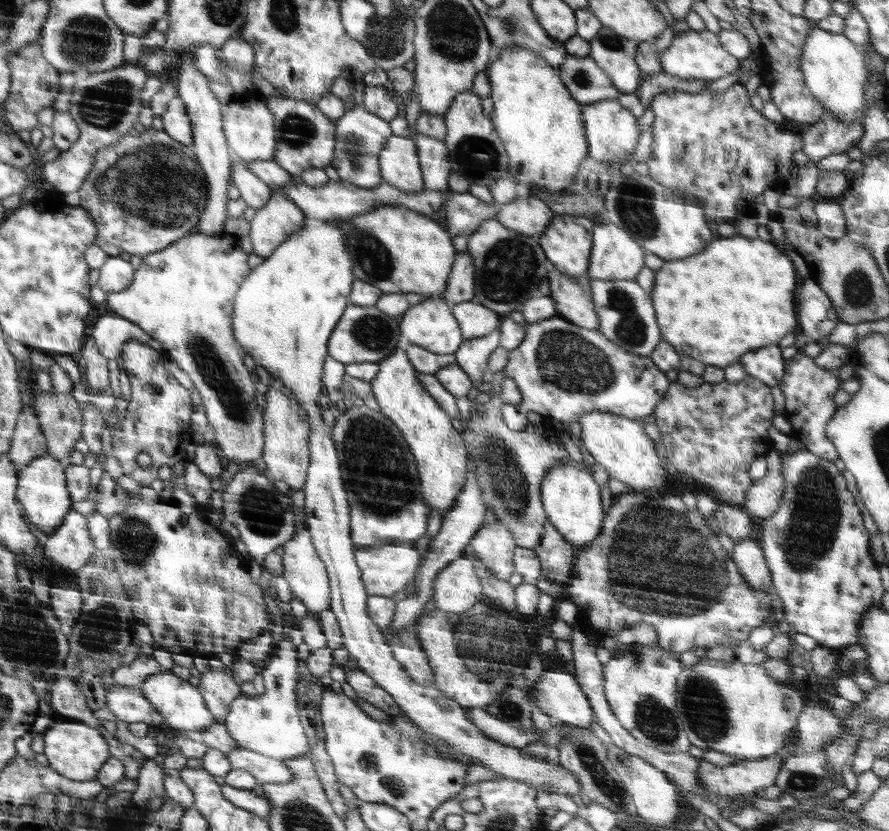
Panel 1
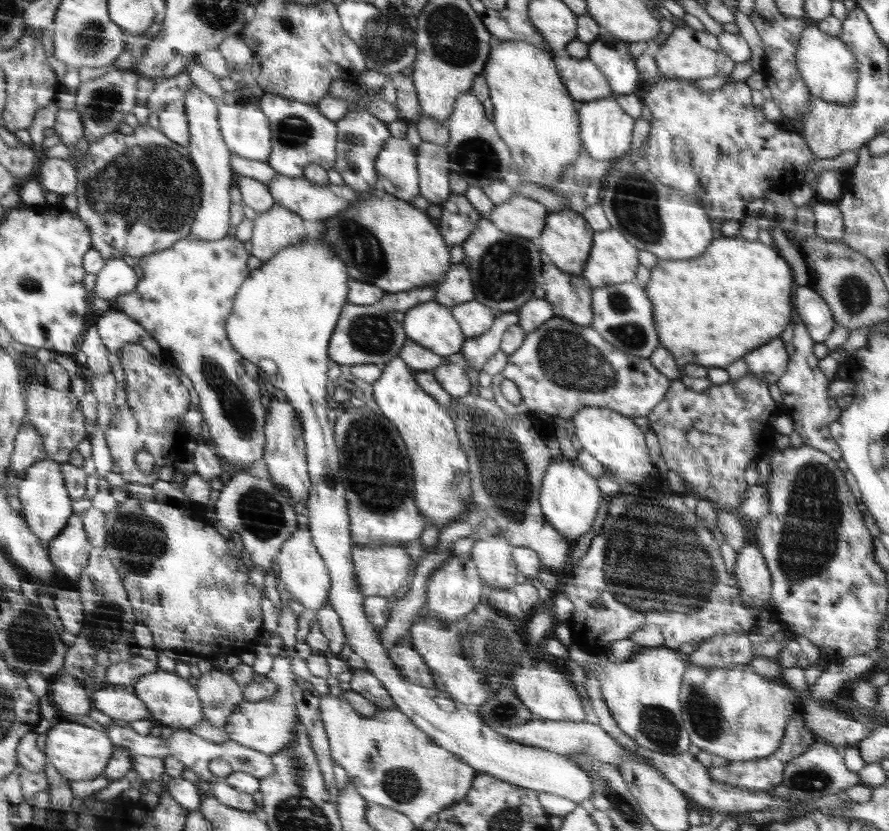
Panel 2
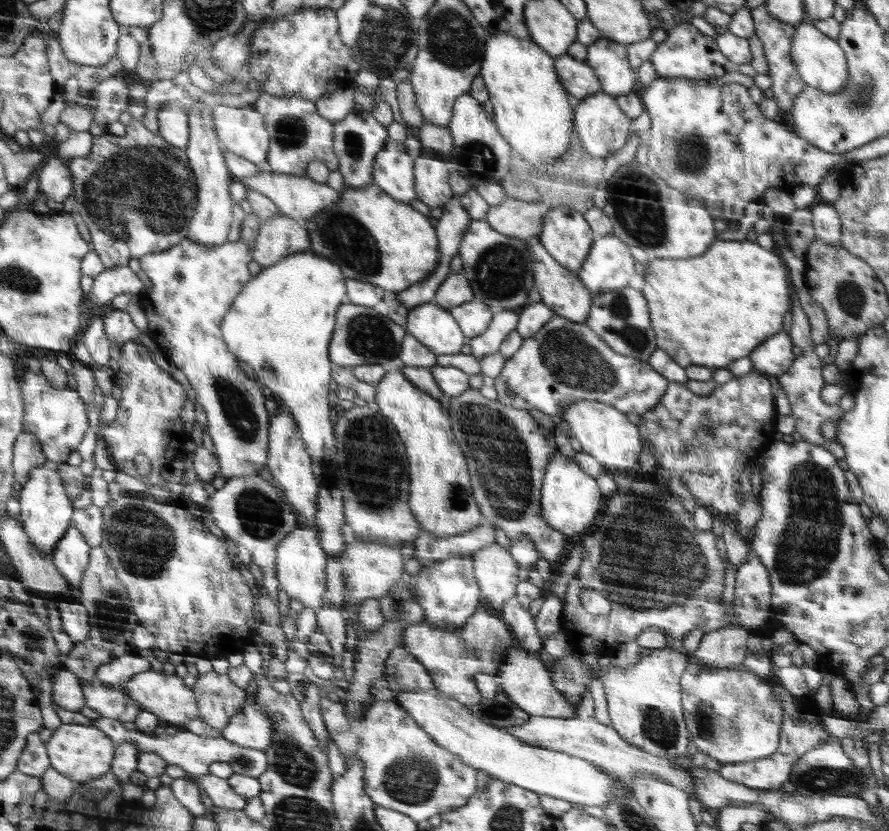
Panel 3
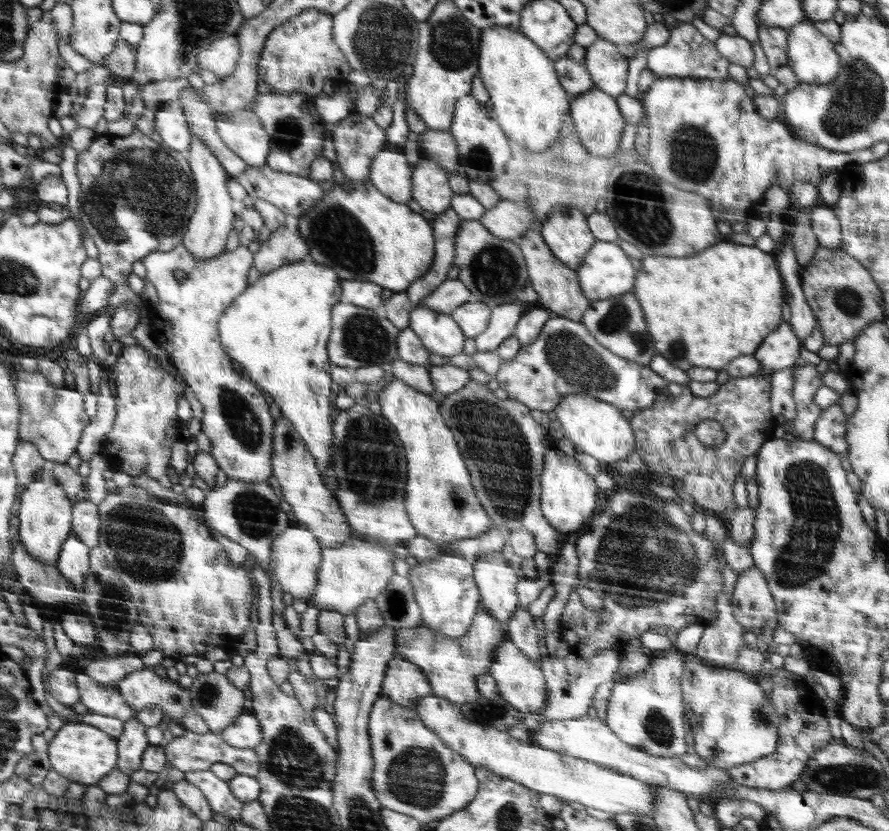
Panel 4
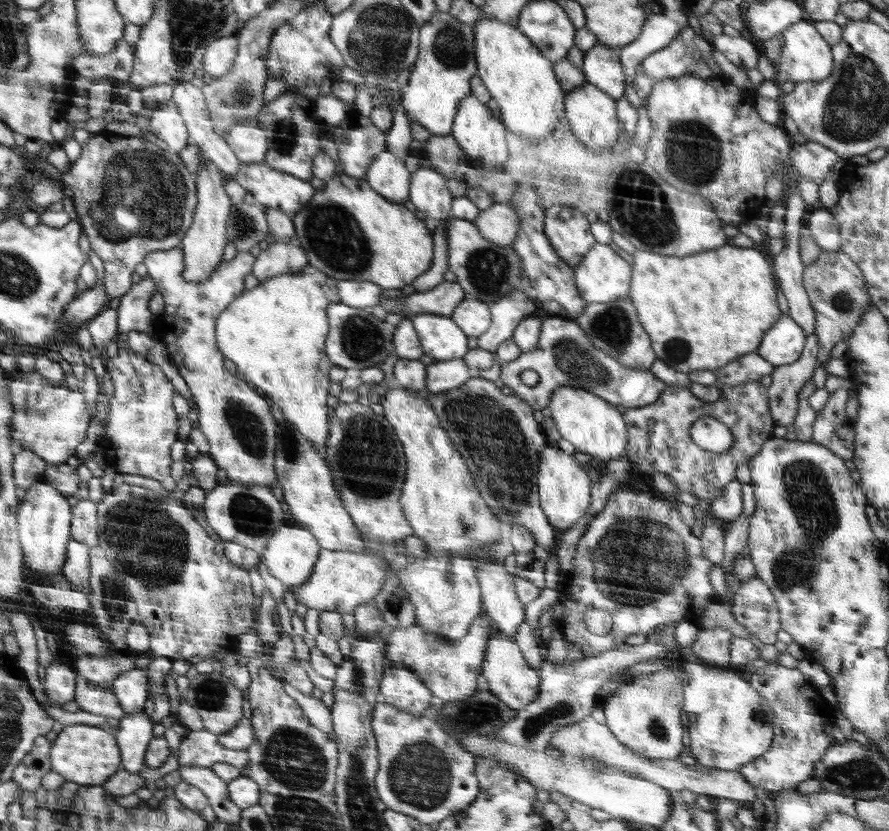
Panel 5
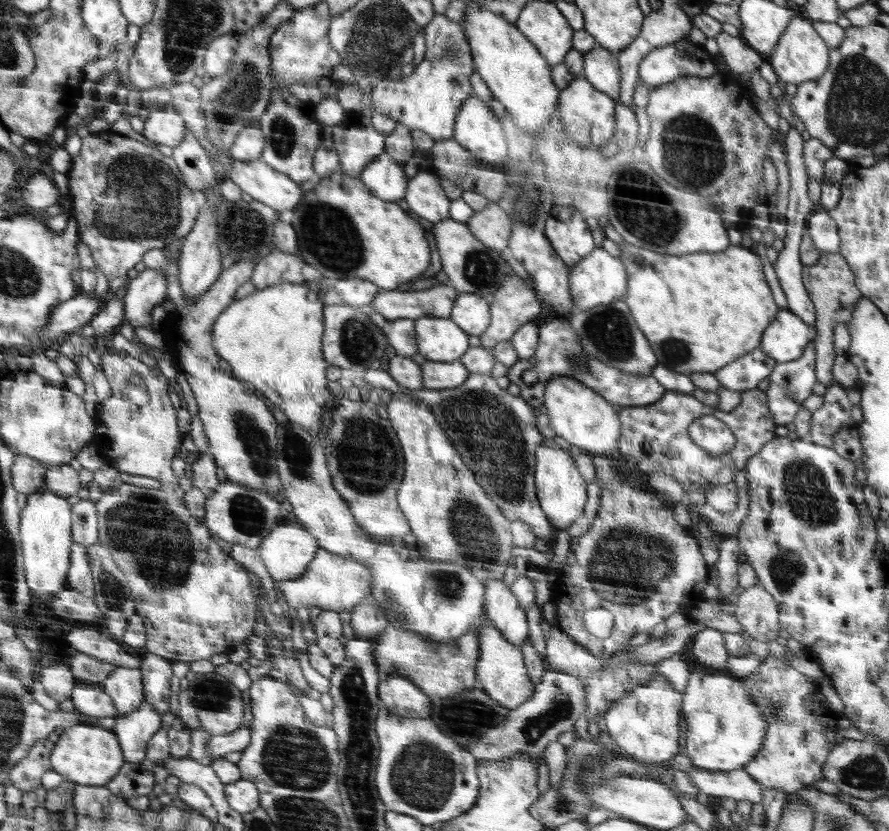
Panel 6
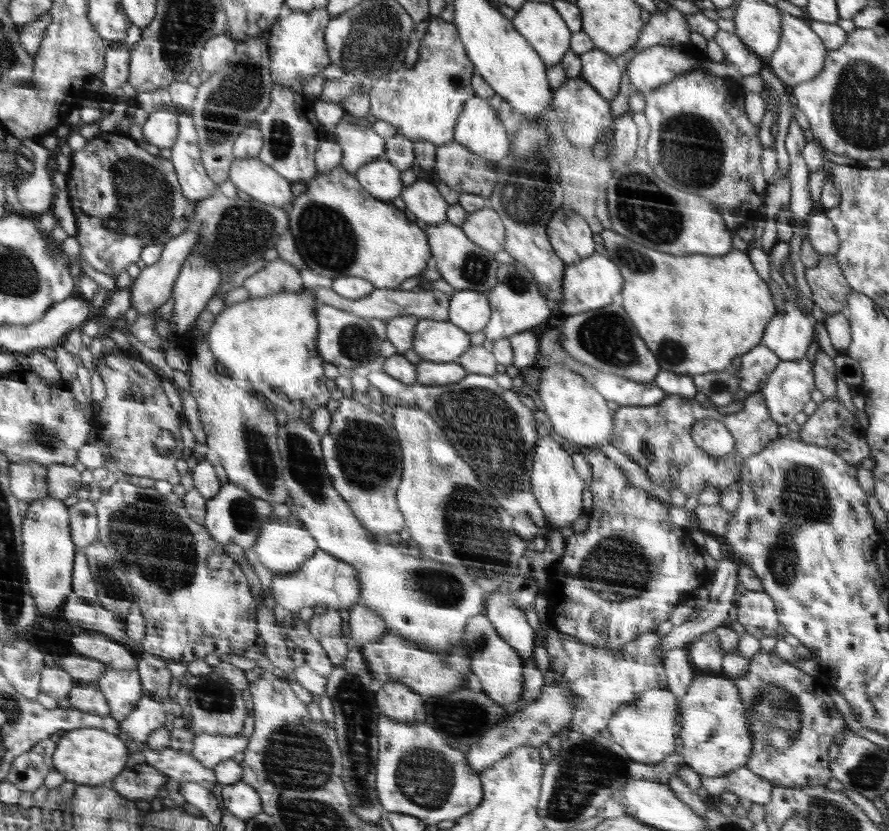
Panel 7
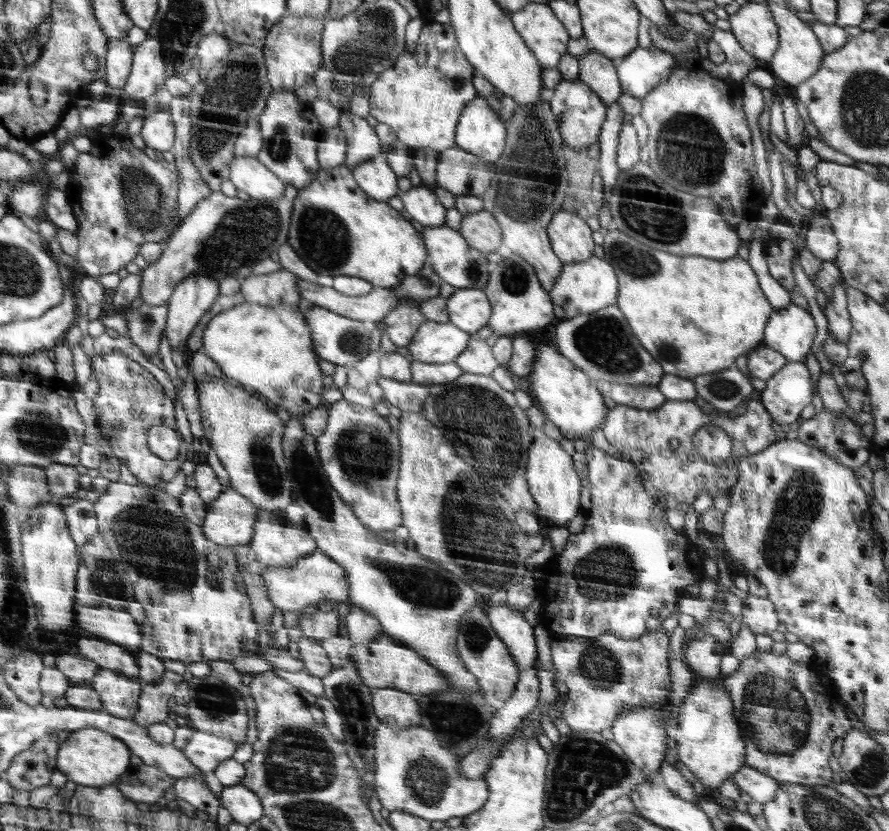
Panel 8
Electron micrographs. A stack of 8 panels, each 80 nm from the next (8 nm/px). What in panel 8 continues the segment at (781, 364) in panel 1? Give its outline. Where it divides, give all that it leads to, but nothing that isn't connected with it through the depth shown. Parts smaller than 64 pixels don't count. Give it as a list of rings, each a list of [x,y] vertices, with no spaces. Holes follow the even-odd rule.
[[[790,303],[782,308],[773,308],[763,341],[788,361],[803,361],[810,353],[816,335],[814,317],[806,309]]]

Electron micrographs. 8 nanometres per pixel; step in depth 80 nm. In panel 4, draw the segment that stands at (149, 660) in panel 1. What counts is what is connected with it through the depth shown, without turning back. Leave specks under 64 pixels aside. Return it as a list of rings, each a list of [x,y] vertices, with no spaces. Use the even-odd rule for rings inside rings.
[[[129,653],[114,657],[94,657],[82,673],[102,686],[116,686],[124,677],[145,668],[144,659],[137,653]]]

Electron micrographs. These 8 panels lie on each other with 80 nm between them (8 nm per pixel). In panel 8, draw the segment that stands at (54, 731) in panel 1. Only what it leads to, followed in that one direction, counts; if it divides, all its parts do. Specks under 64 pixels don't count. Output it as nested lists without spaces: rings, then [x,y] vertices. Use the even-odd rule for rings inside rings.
[[[85,728],[71,732],[70,736],[59,745],[56,757],[57,770],[63,772],[70,781],[89,787],[112,785],[129,767],[131,749],[119,737],[100,729]]]

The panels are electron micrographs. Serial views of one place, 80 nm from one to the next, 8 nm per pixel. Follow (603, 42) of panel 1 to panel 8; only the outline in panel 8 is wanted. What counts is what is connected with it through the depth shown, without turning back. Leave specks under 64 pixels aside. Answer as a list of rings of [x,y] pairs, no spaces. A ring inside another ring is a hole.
[[[596,51],[578,58],[578,81],[587,85],[604,104],[609,105],[620,98],[622,92],[617,76],[616,61]]]

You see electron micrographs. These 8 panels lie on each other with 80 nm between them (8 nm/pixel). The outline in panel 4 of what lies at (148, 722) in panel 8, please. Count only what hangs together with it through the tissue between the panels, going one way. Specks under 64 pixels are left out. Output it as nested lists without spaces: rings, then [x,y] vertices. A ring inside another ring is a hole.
[[[135,716],[124,723],[123,733],[117,738],[119,760],[117,769],[132,774],[141,769],[144,750],[150,746],[145,735],[146,728]]]

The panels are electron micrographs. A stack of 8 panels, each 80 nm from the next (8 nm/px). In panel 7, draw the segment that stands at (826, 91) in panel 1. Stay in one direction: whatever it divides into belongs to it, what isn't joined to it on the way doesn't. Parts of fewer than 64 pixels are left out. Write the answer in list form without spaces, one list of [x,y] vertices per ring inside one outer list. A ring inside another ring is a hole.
[[[781,10],[781,29],[778,47],[767,61],[768,68],[788,89],[814,79],[824,69],[827,50],[822,39],[812,30],[810,20],[792,16]]]

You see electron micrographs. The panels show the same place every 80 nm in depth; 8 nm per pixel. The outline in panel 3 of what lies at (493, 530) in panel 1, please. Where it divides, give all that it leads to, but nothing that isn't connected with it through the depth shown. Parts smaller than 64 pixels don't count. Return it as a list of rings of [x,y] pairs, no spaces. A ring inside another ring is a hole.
[[[492,544],[476,552],[473,556],[474,572],[479,587],[484,594],[486,606],[502,612],[504,604],[516,597],[519,584],[519,564],[510,552],[502,546]]]

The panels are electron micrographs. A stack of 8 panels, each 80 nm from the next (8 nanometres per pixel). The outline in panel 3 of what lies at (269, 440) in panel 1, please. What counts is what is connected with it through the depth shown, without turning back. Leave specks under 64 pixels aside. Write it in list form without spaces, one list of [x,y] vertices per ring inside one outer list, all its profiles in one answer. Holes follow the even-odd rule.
[[[279,407],[277,414],[271,418],[268,468],[274,482],[284,491],[284,496],[288,497],[288,502],[300,512],[303,523],[315,529],[313,520],[319,508],[319,483],[315,479],[311,464],[311,455],[304,444],[299,425],[286,408]]]

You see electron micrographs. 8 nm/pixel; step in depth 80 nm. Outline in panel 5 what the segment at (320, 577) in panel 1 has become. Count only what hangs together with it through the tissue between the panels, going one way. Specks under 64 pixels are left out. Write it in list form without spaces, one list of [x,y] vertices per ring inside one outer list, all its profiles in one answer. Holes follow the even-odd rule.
[[[291,522],[272,533],[271,540],[262,552],[262,564],[267,566],[270,574],[283,584],[286,591],[290,591],[291,588],[303,586],[310,579],[320,552],[322,546],[319,545],[318,538],[300,524]]]

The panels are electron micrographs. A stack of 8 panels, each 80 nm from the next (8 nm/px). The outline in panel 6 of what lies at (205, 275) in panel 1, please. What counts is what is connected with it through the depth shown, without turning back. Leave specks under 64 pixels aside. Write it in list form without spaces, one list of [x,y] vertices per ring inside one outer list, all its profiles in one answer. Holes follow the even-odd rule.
[[[152,249],[144,255],[146,268],[167,273],[167,298],[173,300],[174,313],[169,315],[169,322],[164,333],[166,351],[176,358],[178,370],[186,376],[188,384],[198,404],[198,416],[203,430],[208,437],[209,453],[217,466],[227,474],[227,480],[238,482],[276,496],[283,484],[276,472],[276,422],[269,406],[252,390],[244,392],[247,385],[228,374],[222,374],[218,364],[218,353],[214,347],[214,326],[216,319],[230,306],[236,296],[236,290],[250,278],[255,270],[255,262],[241,260],[224,269],[214,286],[207,294],[200,297],[193,305],[185,303],[183,287],[179,279],[179,263],[171,261],[163,249]]]

